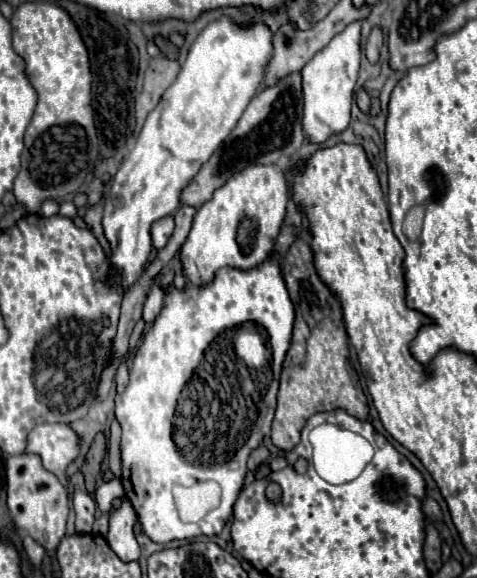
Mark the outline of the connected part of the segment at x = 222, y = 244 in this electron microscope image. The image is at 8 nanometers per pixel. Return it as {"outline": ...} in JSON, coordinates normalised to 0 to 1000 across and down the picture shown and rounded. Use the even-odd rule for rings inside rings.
{"outline":[[[522,285],[518,292],[493,299],[493,306],[484,306],[476,320],[459,324],[447,334],[442,348],[426,351],[409,369],[400,403],[379,427],[379,455],[388,479],[400,490],[430,493],[463,462],[526,465],[543,458],[568,438],[585,410],[597,379],[602,334],[606,320],[597,310],[597,296],[581,285]],[[509,375],[530,375],[539,389],[539,420],[518,441],[509,441],[497,424],[497,386]]]}

